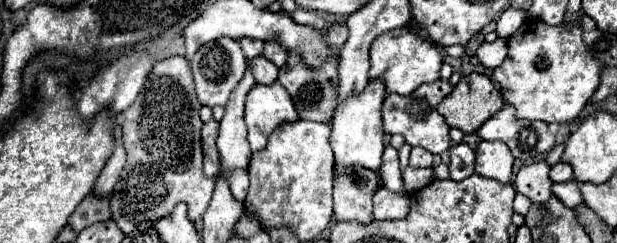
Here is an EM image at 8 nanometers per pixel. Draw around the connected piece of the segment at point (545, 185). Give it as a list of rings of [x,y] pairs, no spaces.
[[[546,162],[524,166],[514,180],[518,194],[528,196],[532,204],[544,204],[552,196],[552,180],[548,172],[550,172],[550,166]]]

